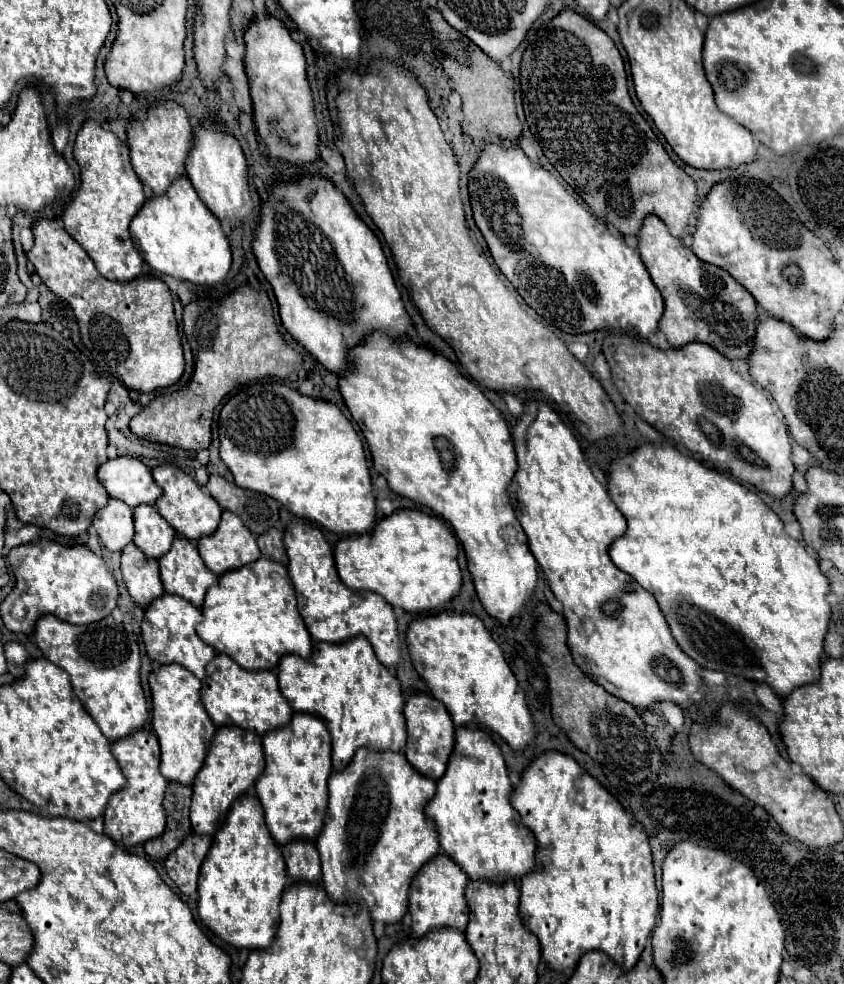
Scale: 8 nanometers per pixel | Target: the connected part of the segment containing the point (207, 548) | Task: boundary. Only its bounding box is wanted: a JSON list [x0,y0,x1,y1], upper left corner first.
[198,511,260,575]

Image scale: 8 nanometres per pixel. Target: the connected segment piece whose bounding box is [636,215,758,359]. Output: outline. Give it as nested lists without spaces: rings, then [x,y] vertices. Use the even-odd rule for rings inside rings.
[[[648,215],[644,219],[636,237],[642,261],[664,299],[664,315],[658,329],[668,337],[670,345],[682,347],[696,339],[720,349],[728,359],[746,359],[754,347],[758,323],[756,299],[730,273],[700,261],[690,247],[670,235],[668,227],[656,219],[656,215]],[[708,303],[714,305],[710,307]],[[710,317],[716,323],[710,325]]]

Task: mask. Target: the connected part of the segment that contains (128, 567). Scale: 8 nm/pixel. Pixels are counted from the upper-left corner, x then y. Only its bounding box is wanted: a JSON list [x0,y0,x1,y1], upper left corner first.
[122,543,164,607]

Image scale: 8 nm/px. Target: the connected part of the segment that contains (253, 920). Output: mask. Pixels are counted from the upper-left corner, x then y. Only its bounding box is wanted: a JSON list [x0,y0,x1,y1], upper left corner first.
[200,793,288,949]

